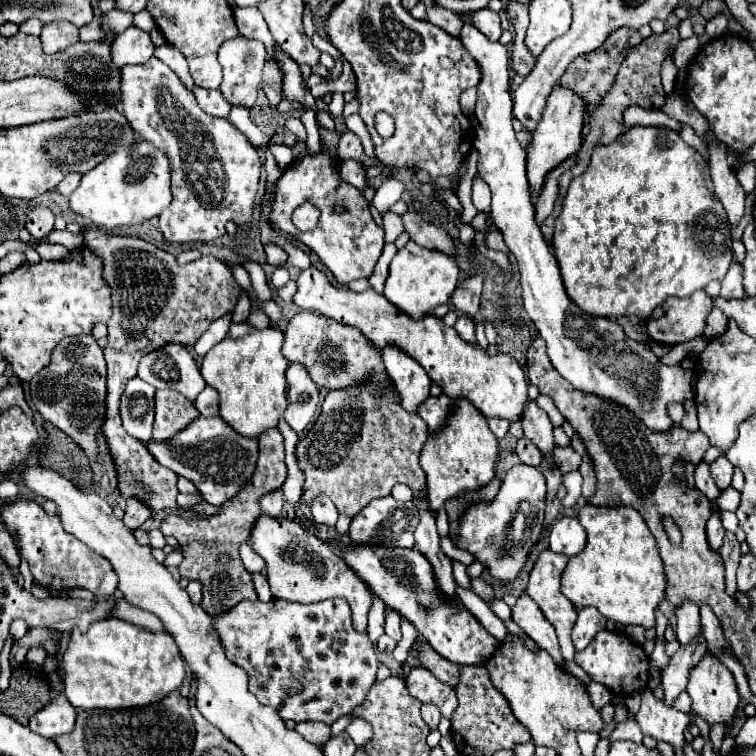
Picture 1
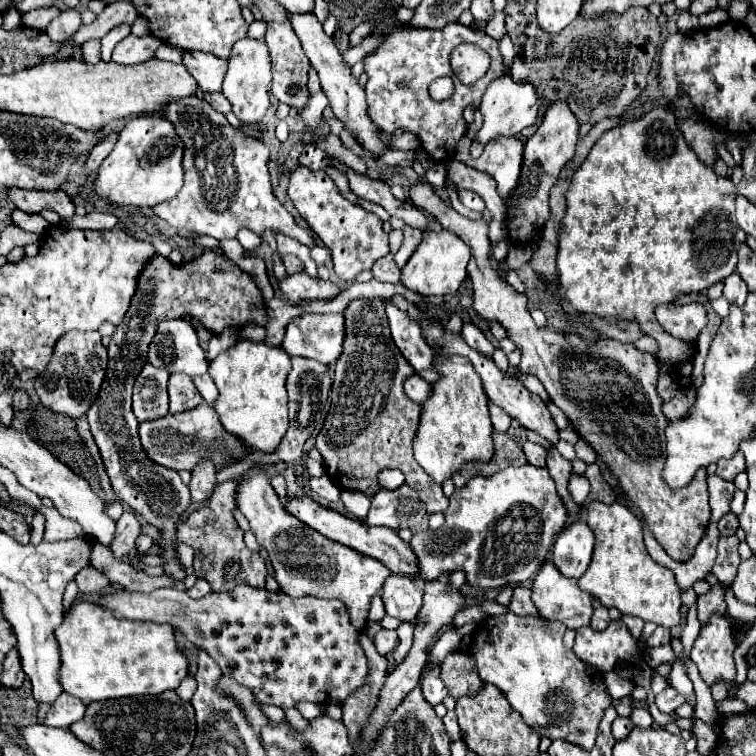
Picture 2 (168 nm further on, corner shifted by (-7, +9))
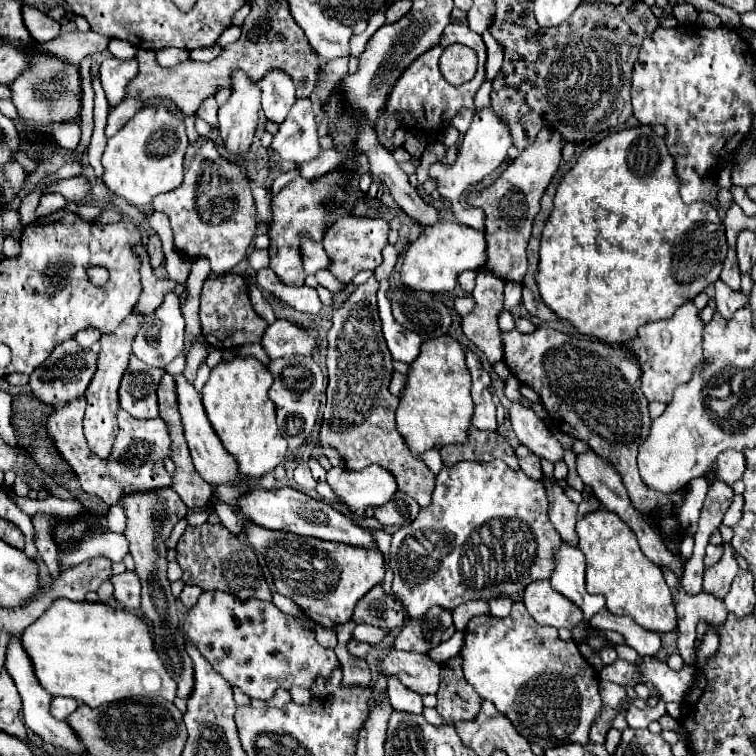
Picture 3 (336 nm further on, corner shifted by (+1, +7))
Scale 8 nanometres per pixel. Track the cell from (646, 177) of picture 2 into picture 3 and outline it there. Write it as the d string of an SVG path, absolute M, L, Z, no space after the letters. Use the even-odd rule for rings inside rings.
M640 125L634 129L624 129L624 131L612 133L612 135L604 137L600 143L584 149L582 155L578 157L576 165L562 177L562 181L556 189L556 195L554 195L554 209L542 231L540 265L538 265L538 273L536 273L536 283L538 283L544 305L548 309L552 309L556 313L556 317L570 321L582 335L596 337L610 345L620 345L620 343L624 343L624 339L634 339L638 327L642 327L650 321L670 319L676 307L680 307L686 301L692 301L708 285L716 283L726 251L728 251L728 245L726 245L726 235L724 235L724 223L720 221L716 209L702 201L684 205L684 201L680 199L680 193L678 193L678 179L674 173L672 155L668 155L664 139L658 137L648 125Z

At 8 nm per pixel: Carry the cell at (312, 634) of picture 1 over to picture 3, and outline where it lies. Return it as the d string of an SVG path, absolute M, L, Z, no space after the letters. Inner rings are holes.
M204 591L204 593L200 595L196 607L192 607L192 611L188 611L186 625L184 625L184 635L186 635L188 641L196 643L198 651L212 663L212 667L216 667L216 671L218 671L228 683L240 687L248 697L254 697L254 699L270 699L270 695L274 695L274 691L276 691L278 687L290 689L292 685L300 685L300 687L308 687L308 689L310 689L316 675L324 675L324 677L326 677L328 673L332 673L334 667L340 665L340 661L336 659L336 653L334 653L332 649L326 649L326 647L320 647L320 645L318 645L318 641L316 641L316 637L314 637L314 631L304 631L304 619L306 619L306 617L294 619L294 617L282 613L274 603L264 603L264 601L258 601L258 599L250 599L248 603L244 603L244 601L236 599L234 595L224 595L222 591Z

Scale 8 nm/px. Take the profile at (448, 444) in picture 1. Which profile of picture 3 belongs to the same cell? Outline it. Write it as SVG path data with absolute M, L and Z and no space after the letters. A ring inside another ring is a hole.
M440 335L424 341L420 355L410 363L404 391L398 395L400 405L396 409L396 427L414 457L432 447L464 443L464 435L470 427L474 411L470 397L470 371L464 359L464 347L454 337Z

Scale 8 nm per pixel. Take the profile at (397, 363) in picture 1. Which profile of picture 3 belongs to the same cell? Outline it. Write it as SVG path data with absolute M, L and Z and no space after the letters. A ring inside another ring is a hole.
M384 279L380 282L378 289L378 313L380 313L380 321L382 321L382 335L384 335L386 345L396 361L412 363L420 351L422 339L420 339L420 335L400 327L400 323L396 323L392 319L390 301L387 297L389 287L390 282L388 279Z

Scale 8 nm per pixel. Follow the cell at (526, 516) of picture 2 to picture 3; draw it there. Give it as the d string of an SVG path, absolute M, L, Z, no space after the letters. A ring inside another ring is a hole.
M500 459L488 463L460 461L452 467L444 465L436 475L430 505L422 507L410 525L398 527L392 533L388 563L394 573L392 591L408 615L416 619L422 617L430 605L456 609L460 603L472 599L490 601L492 597L510 597L534 581L552 577L554 553L560 543L562 541L548 519L548 497L542 481L528 479L522 471L512 471Z

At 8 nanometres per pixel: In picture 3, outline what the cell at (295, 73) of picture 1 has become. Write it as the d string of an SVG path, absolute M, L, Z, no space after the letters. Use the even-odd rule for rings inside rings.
M274 71L260 81L260 89L262 89L262 111L266 121L280 125L286 119L292 103L296 101L292 79L288 79L288 75L284 75L282 71Z

